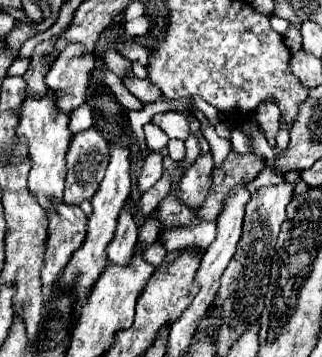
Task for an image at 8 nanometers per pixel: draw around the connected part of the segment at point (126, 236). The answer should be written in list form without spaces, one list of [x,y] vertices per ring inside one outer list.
[[[125,205],[125,209],[121,211],[121,217],[117,221],[117,233],[107,249],[109,263],[113,263],[113,265],[127,267],[133,259],[133,253],[137,247],[137,233],[139,233],[139,227],[137,227],[133,215],[135,215],[135,207]]]

